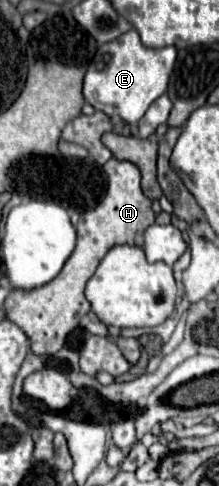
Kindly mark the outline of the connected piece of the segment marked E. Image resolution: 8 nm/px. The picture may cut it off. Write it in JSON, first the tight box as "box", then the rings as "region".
{"box":[84,30,176,124],"region":[[[128,30],[122,34],[122,38],[116,38],[114,42],[102,44],[92,62],[88,64],[86,78],[84,78],[84,98],[94,110],[100,110],[104,114],[120,116],[126,124],[136,124],[148,106],[166,92],[168,78],[172,74],[176,62],[176,48],[146,48],[142,46],[138,32]]]}

